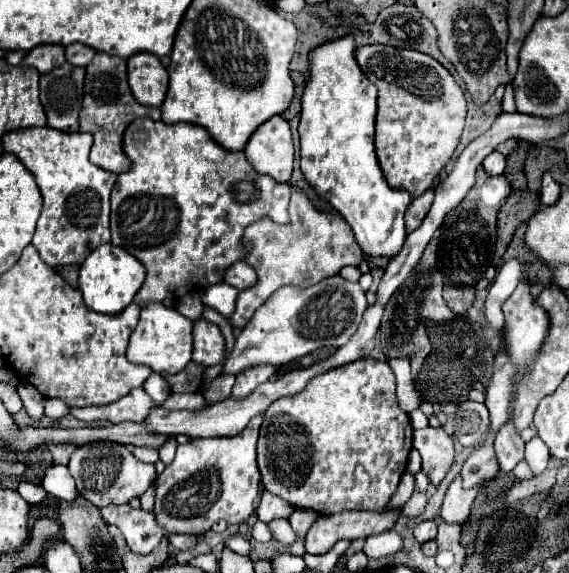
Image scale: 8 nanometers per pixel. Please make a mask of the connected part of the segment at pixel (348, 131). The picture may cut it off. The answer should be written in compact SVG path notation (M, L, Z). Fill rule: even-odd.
M349 33L345 37L325 41L323 45L309 51L309 77L301 97L301 171L305 179L321 193L335 211L339 211L351 225L359 247L371 257L393 259L401 251L407 229L405 229L405 209L411 203L411 195L403 189L391 187L377 163L373 133L375 133L375 109L377 109L377 87L363 75L355 59L355 37Z

